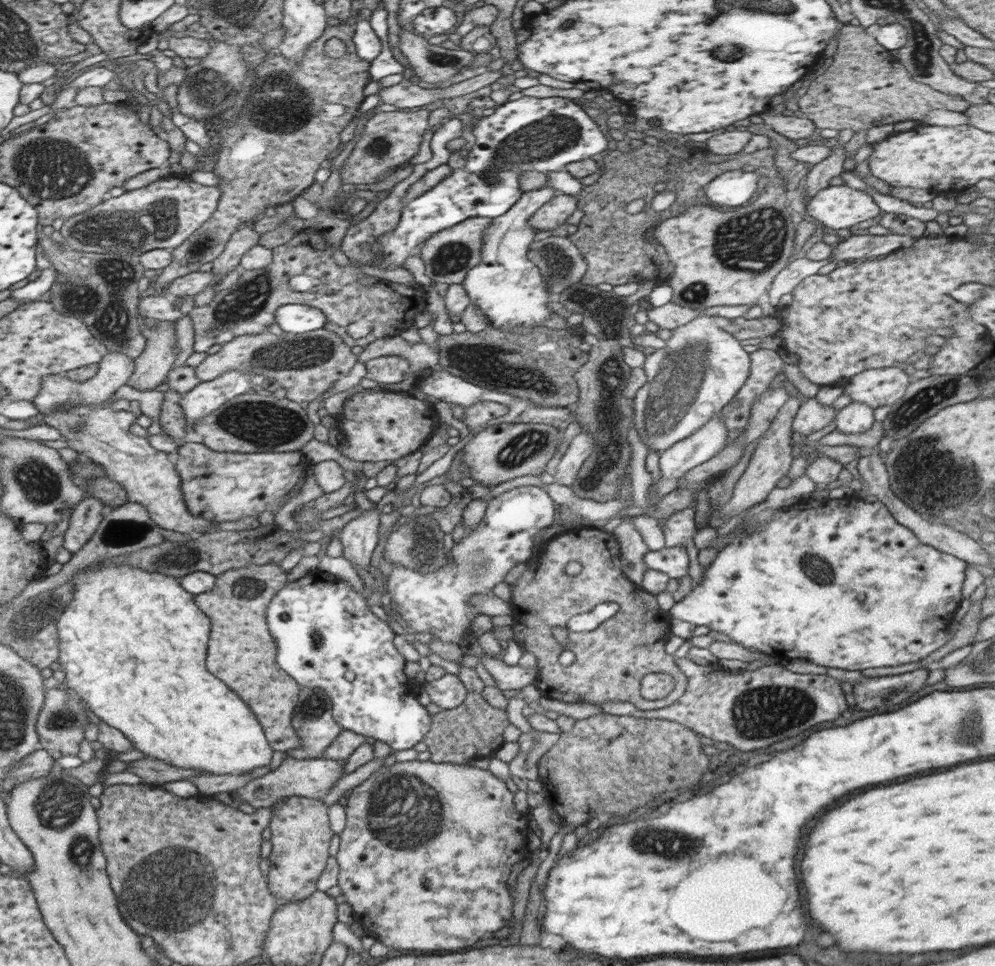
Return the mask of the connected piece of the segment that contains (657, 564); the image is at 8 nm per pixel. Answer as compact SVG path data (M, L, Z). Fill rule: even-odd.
M684 545L676 547L664 547L657 551L648 551L643 556L643 561L648 569L659 570L668 574L670 578L680 579L688 575L688 570L692 568L688 551Z

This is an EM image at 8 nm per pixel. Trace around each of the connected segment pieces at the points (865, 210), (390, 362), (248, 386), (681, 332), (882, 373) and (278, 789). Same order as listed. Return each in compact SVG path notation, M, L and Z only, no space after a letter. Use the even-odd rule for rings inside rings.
M844 185L820 190L812 196L805 208L808 216L834 230L850 228L878 216L881 212L866 192L852 190Z
M397 355L380 356L367 360L365 366L367 368L365 377L382 384L400 382L404 373L410 370L410 362Z
M233 370L232 373L224 373L214 380L197 384L192 390L183 394L178 405L185 414L185 429L193 431L194 423L201 418L206 418L211 412L224 405L224 399L236 398L253 389L250 378L253 372Z
M685 324L673 329L670 332L670 338L666 340L667 349L657 349L645 358L643 369L646 374L646 384L632 399L633 417L636 418L637 427L645 432L644 443L648 445L650 451L667 450L676 442L692 435L712 417L722 412L735 398L750 374L750 353L744 351L740 340L733 334L708 324L705 330L693 328L693 332L685 329Z
M901 366L870 368L853 376L842 387L852 402L880 410L900 400L911 381Z
M288 757L275 770L252 779L252 781L249 781L244 787L234 793L240 796L242 802L248 802L256 809L271 807L276 801L287 799L288 797L323 798L323 796L327 796L330 789L346 773L345 763L345 759L334 760L322 757L294 759L293 757Z

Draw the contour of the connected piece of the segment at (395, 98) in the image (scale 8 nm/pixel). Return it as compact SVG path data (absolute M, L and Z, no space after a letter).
M488 71L484 74L473 76L464 82L459 82L446 87L436 86L433 89L424 89L411 81L410 86L395 84L383 88L380 92L380 100L384 104L392 104L398 108L416 108L435 107L441 102L452 102L456 96L464 96L470 92L476 92L484 86L496 82L502 73L500 71Z

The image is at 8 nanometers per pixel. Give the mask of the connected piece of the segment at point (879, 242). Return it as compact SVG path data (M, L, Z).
M905 234L890 235L853 235L842 239L834 245L833 253L828 259L830 262L854 260L867 261L882 255L890 255L895 250L912 246L918 237Z

